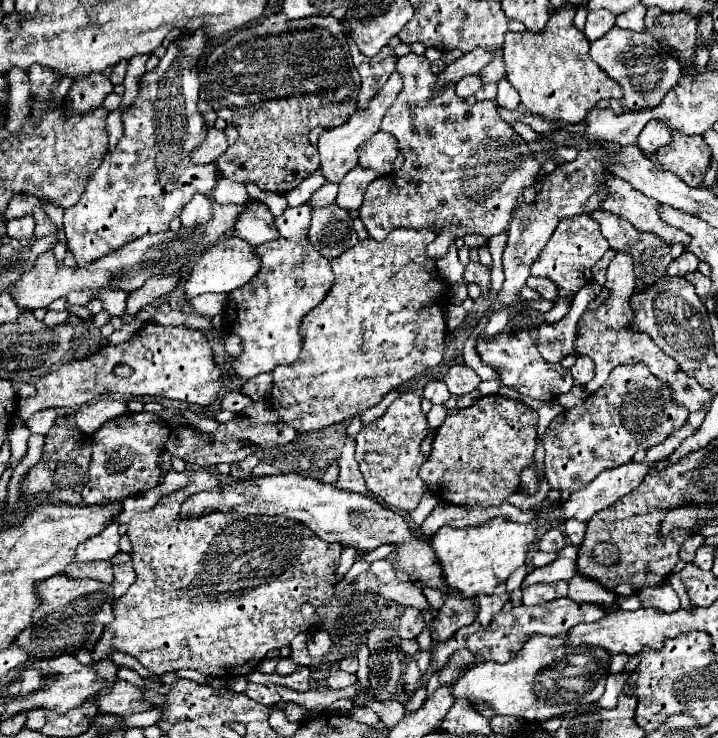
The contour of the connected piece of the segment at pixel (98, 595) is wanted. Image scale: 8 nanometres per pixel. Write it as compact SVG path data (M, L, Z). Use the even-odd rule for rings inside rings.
M56 574L36 584L36 592L40 596L40 606L32 612L30 626L26 626L16 638L16 646L24 646L32 656L30 662L60 654L76 654L96 626L106 626L114 620L114 594L110 584L98 580L68 580L64 574Z

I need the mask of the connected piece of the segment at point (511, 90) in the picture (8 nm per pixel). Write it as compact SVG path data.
M500 80L496 102L498 102L498 106L502 106L502 108L506 108L506 110L516 110L518 104L520 104L518 90L516 90L514 86L510 86L506 80Z

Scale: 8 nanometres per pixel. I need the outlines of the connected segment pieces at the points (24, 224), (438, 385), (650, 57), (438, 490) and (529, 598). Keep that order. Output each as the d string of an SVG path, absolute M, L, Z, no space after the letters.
M22 216L22 218L12 218L8 222L8 232L10 238L16 240L30 240L34 236L34 220L32 216Z
M434 380L424 386L424 398L428 398L432 404L446 404L446 400L450 398L450 392L444 382Z
M612 28L600 40L590 44L590 58L618 84L622 84L622 100L658 100L664 98L678 82L682 66L660 46L660 42L648 32L632 32Z
M482 396L472 406L462 408L458 414L446 416L442 426L436 430L432 454L420 468L420 478L428 486L432 494L436 494L442 502L472 510L480 506L500 506L506 498L520 490L520 474L522 470L534 464L534 448L536 448L536 424L538 414L524 402L510 402L504 396Z
M560 580L560 582L552 582L552 584L532 584L528 588L524 588L524 596L522 602L526 606L534 606L534 604L546 604L550 600L556 600L560 596L568 594L568 582Z

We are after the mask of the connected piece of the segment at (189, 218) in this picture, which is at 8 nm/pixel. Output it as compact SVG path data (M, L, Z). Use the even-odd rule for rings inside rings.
M196 194L194 200L190 200L182 212L180 212L180 222L182 226L200 226L206 224L212 218L212 202L204 194Z

